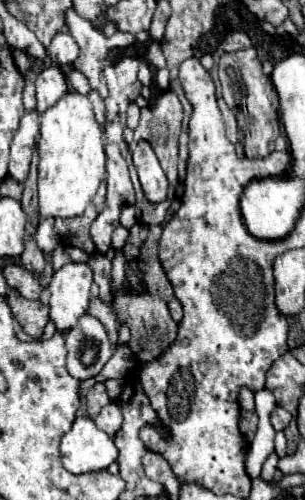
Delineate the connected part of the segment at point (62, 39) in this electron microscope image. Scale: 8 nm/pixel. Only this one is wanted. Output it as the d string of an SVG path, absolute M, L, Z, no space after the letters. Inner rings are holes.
M58 33L50 47L46 49L48 51L48 57L52 59L54 65L60 65L60 67L66 67L66 65L72 65L74 59L78 57L80 49L76 45L76 41L72 39L70 33Z

